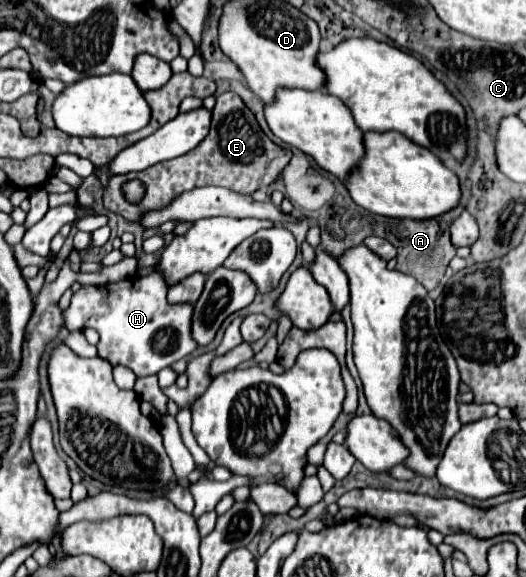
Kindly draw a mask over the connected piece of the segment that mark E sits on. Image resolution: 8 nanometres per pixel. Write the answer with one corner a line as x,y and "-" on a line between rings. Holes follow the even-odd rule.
223,93
217,97
217,103
213,107
209,135
193,151
175,157
171,161
157,163
145,171
109,179
109,187
105,189
103,203
109,211
119,213
129,221
139,221
145,211
161,209
167,203
171,203
171,199
175,199
177,195
191,191
195,187
217,185
217,187
227,187
241,195
253,195
257,189
271,185
281,175
289,159
291,159
291,151
269,141
269,137
261,131
257,119
245,107
241,97
235,93
-
131,179
139,179
145,185
145,195
139,203
129,203
125,199
123,183

